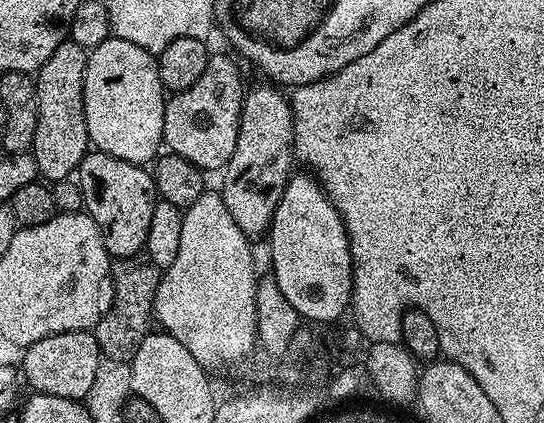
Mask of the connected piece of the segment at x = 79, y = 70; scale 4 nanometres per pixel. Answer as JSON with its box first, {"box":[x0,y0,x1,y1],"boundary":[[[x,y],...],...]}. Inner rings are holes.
{"box":[30,40,91,184],"boundary":[[[64,40],[57,52],[53,52],[53,56],[49,56],[49,60],[45,60],[43,67],[34,75],[39,111],[37,132],[33,136],[30,153],[35,155],[40,175],[51,184],[70,179],[78,171],[81,160],[89,153],[91,146],[83,103],[87,56],[88,51],[76,42]]]}

